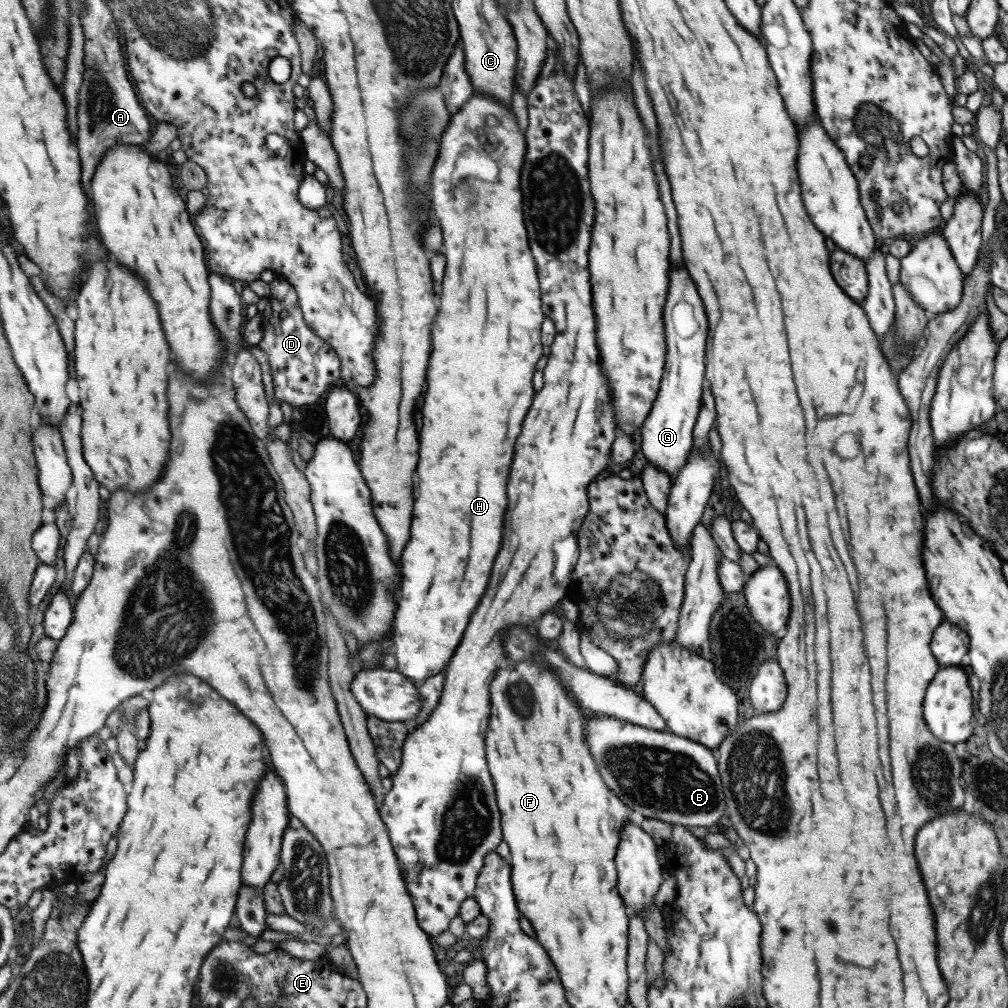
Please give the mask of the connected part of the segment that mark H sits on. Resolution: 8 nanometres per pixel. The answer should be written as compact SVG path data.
M472 93L471 97L461 106L461 109L451 115L449 124L442 130L437 158L434 160L428 180L428 196L433 216L437 218L441 229L443 256L445 257L444 271L441 281L441 292L437 295L438 311L430 327L430 354L426 364L426 386L422 394L422 406L419 410L421 430L419 430L419 460L417 460L417 494L413 502L409 540L399 559L401 566L401 590L397 597L395 620L392 624L392 652L397 661L397 672L411 679L415 685L421 681L445 670L453 651L461 641L461 635L467 627L472 612L475 611L480 598L485 593L487 582L493 567L493 558L501 546L503 517L508 500L505 496L508 472L512 463L513 444L519 434L525 413L531 406L533 389L531 376L534 366L541 358L540 326L544 314L540 307L540 290L536 275L535 261L531 258L528 247L528 236L525 232L524 215L522 214L521 189L519 188L520 168L524 161L526 143L525 137L519 131L514 114L510 107L497 103L495 99Z

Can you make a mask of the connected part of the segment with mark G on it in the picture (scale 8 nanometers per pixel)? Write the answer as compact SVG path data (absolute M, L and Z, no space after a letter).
M670 263L668 270L668 293L662 308L662 319L665 328L664 341L666 344L664 367L655 400L652 402L649 414L640 428L640 450L644 455L641 461L649 462L649 464L656 466L659 470L665 471L665 474L668 474L670 481L672 481L681 466L684 465L688 452L692 449L692 428L698 415L701 387L702 382L705 380L704 355L708 329L702 300L699 298L697 289L683 265L673 266Z

